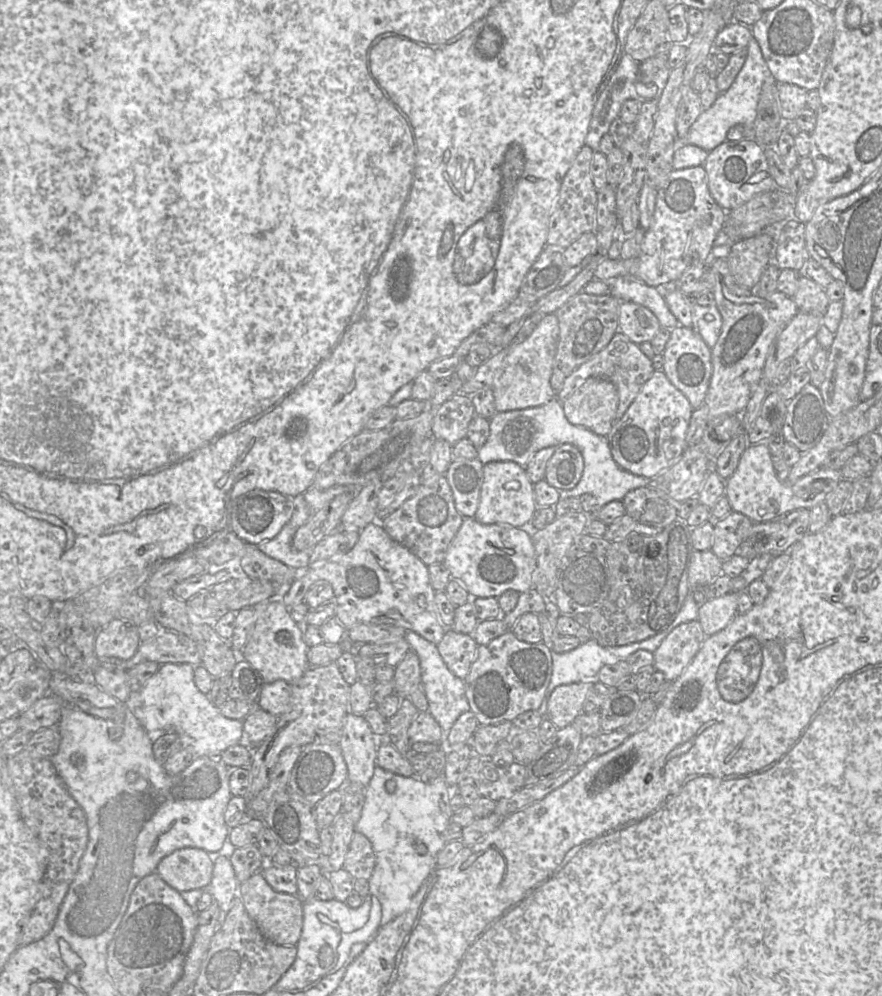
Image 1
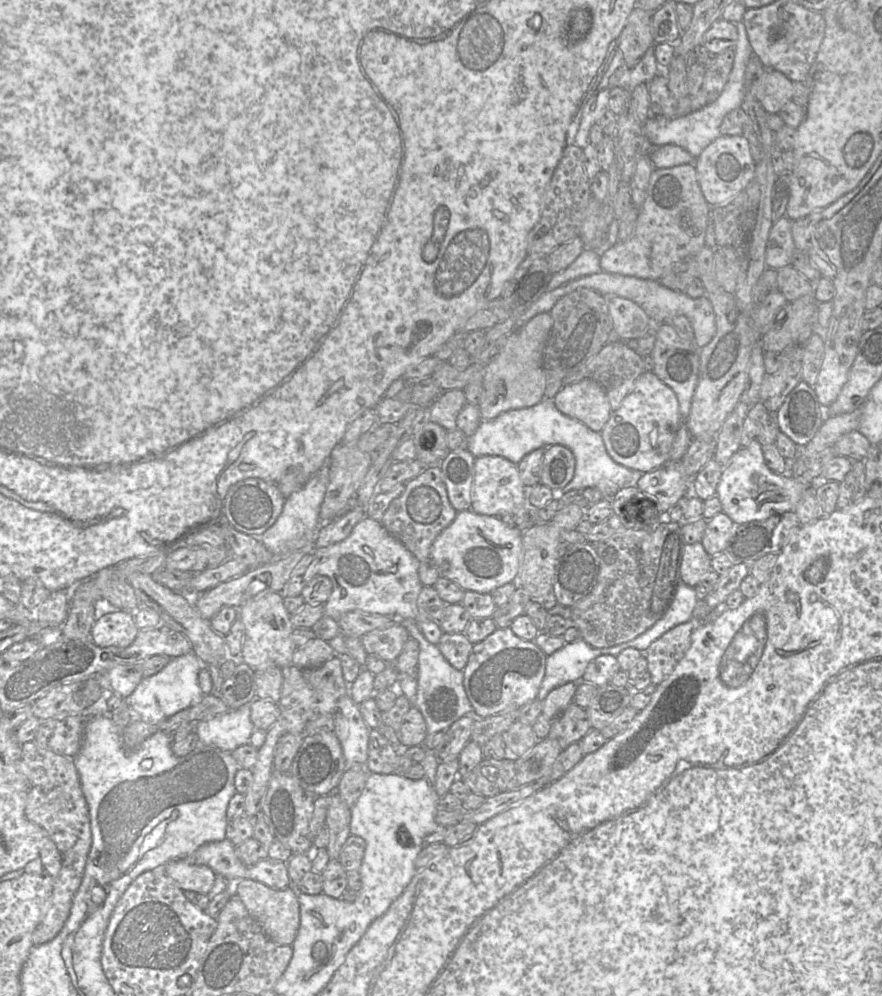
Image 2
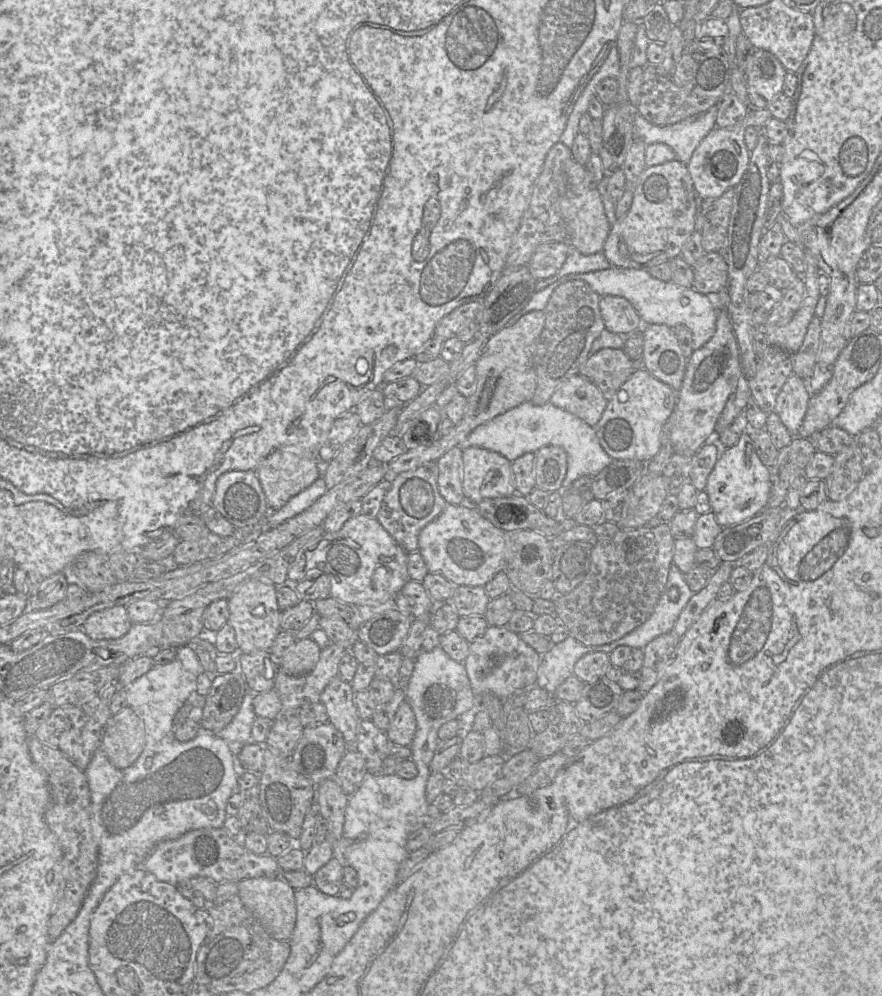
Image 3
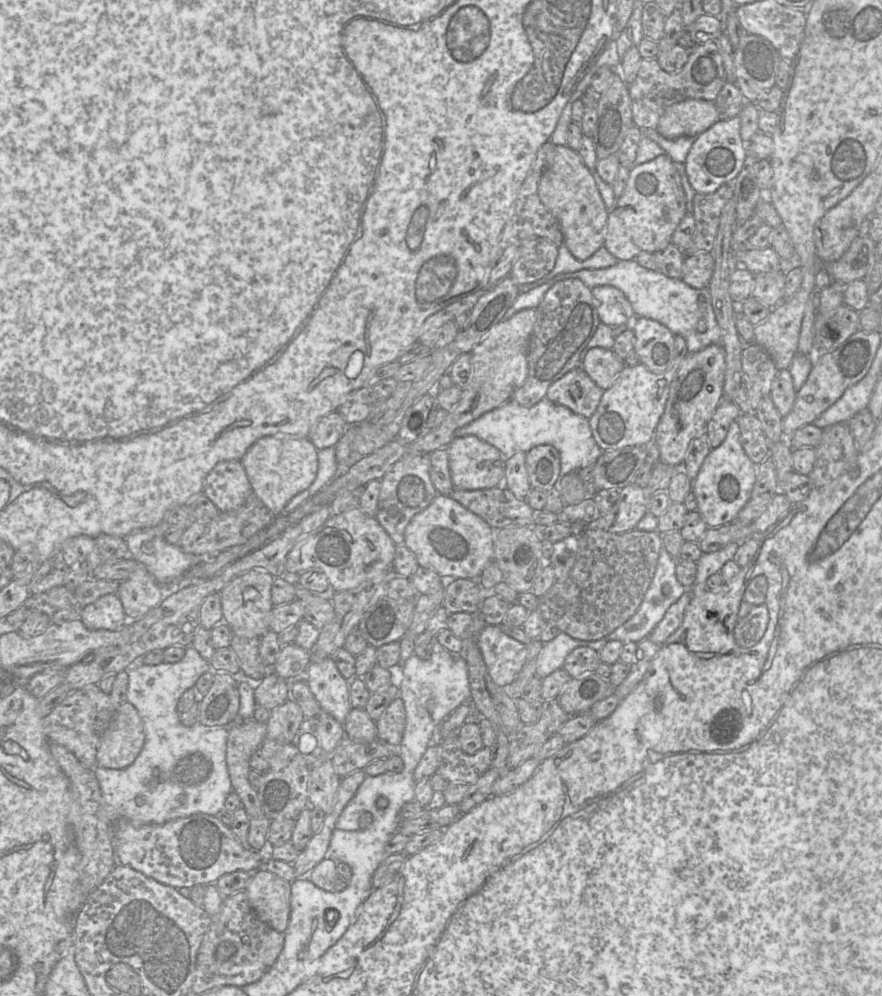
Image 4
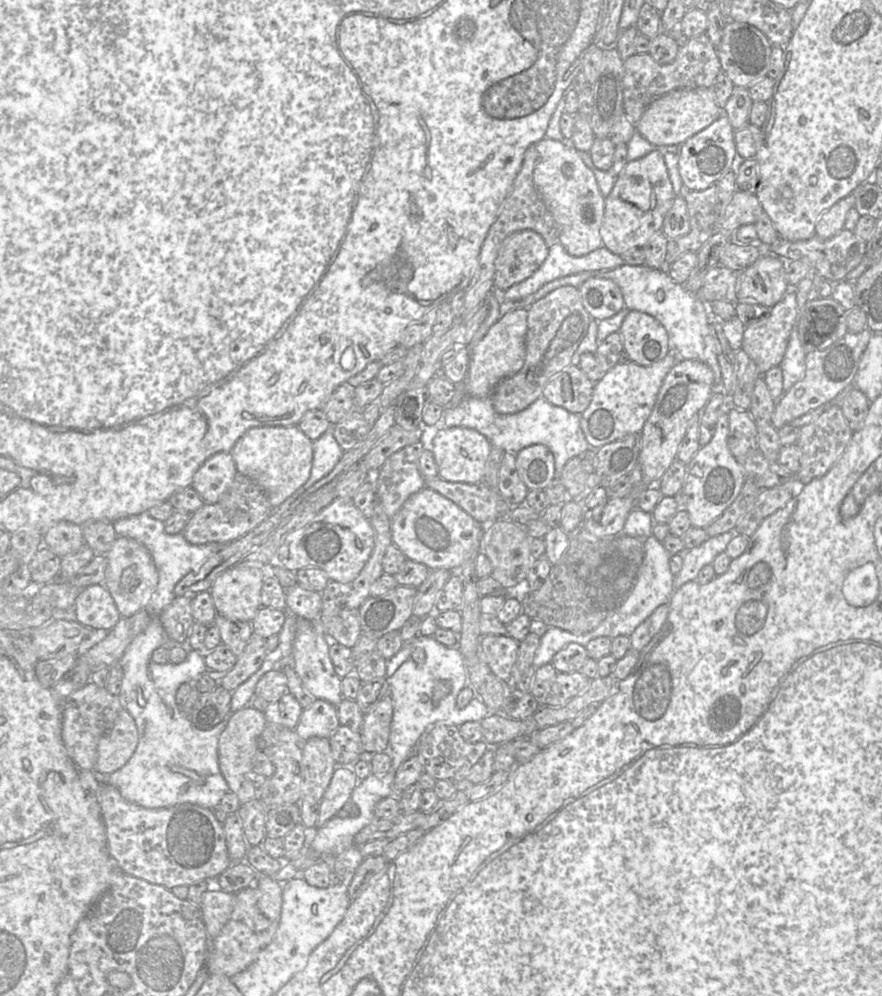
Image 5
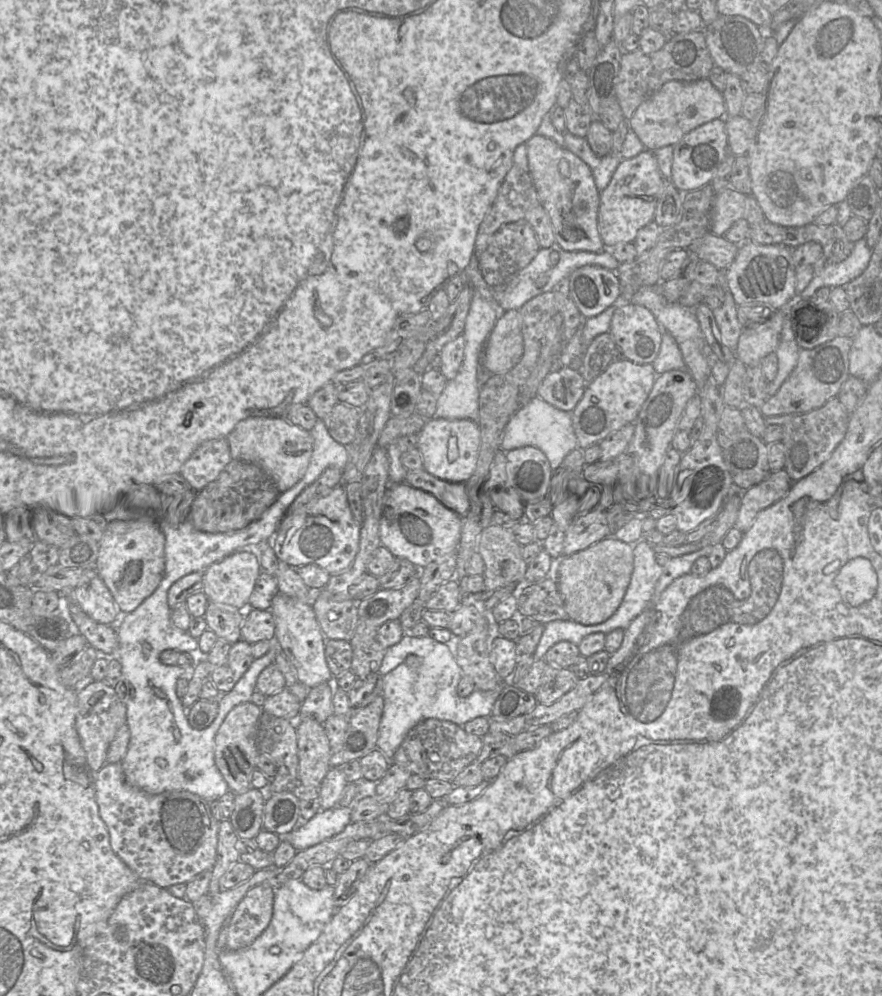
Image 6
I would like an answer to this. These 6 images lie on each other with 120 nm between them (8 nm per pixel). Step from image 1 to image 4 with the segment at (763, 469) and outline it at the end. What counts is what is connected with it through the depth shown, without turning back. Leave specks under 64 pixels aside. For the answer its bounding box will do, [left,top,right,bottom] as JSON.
[692,421,757,527]

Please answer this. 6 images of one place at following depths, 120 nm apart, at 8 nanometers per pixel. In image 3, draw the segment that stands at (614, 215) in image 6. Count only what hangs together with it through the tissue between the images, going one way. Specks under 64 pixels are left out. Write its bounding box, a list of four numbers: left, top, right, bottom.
[603,160,697,269]

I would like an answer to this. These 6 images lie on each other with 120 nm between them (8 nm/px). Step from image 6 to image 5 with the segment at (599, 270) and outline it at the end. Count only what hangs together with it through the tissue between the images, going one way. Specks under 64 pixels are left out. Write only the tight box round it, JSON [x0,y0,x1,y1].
[578,277,626,320]

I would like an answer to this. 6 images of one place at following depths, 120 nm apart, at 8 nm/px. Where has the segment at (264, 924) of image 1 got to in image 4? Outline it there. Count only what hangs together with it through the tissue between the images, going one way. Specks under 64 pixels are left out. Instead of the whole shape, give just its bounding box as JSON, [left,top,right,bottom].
[245,870,291,934]

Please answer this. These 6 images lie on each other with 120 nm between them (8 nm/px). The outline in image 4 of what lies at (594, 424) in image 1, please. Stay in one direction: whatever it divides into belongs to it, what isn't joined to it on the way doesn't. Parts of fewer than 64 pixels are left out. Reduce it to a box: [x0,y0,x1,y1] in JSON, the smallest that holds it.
[546,367,603,419]

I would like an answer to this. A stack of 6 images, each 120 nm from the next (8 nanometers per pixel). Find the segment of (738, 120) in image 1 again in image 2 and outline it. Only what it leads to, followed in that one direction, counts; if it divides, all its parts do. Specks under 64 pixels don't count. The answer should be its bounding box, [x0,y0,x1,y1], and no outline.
[642,20,753,158]

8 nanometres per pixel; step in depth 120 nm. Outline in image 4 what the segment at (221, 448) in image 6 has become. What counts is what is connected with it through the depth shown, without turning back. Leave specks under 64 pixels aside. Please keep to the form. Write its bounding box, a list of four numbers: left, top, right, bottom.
[202,460,253,513]

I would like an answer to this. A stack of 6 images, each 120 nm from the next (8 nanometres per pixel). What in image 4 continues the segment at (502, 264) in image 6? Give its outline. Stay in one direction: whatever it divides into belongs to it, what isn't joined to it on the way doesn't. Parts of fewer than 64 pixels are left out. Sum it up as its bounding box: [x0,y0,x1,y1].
[509,238,558,285]

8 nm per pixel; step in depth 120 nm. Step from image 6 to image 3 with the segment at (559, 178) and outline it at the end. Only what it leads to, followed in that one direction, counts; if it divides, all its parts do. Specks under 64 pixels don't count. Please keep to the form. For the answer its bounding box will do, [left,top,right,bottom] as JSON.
[558,159,610,255]

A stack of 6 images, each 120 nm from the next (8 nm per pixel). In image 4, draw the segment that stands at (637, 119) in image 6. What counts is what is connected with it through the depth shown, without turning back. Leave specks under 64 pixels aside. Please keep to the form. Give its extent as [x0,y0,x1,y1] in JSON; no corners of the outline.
[656,99,717,139]

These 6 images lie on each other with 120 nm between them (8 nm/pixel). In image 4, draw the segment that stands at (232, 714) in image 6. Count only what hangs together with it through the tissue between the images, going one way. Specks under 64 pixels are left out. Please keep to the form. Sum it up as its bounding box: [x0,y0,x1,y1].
[226,716,267,818]

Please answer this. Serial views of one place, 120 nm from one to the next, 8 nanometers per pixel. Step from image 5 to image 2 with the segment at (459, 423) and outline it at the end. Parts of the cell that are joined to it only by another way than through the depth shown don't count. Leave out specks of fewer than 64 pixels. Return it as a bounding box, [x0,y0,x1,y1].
[467,398,642,501]

